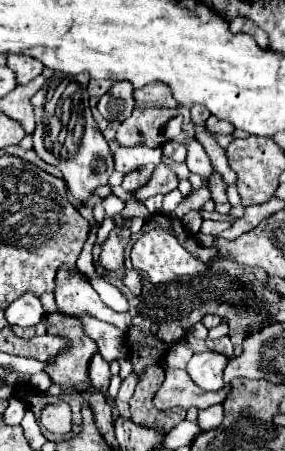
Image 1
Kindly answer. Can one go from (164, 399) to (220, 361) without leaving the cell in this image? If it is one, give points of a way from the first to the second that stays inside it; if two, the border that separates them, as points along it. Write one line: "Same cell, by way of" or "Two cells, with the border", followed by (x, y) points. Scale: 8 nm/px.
Two cells, with the border (185, 370), (191, 382), (194, 382), (204, 391), (218, 392), (220, 389), (223, 389), (223, 386)

